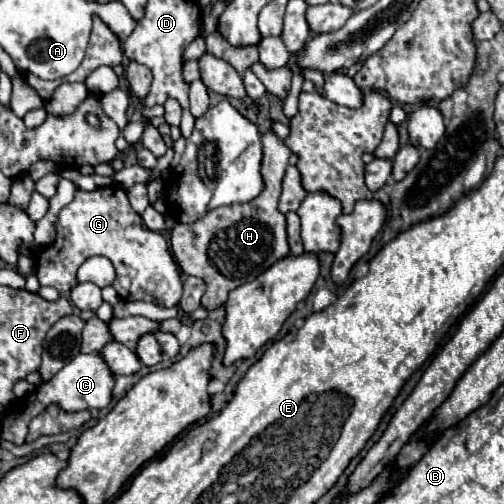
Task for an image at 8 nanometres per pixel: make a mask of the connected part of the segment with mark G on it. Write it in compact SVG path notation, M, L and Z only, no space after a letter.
M120 185L96 191L76 189L72 203L58 213L54 243L38 259L36 275L40 285L50 285L60 293L70 291L76 285L78 267L94 255L108 257L116 267L114 289L124 301L154 301L164 307L178 305L184 285L168 241L144 227L142 217L130 207L126 191Z

